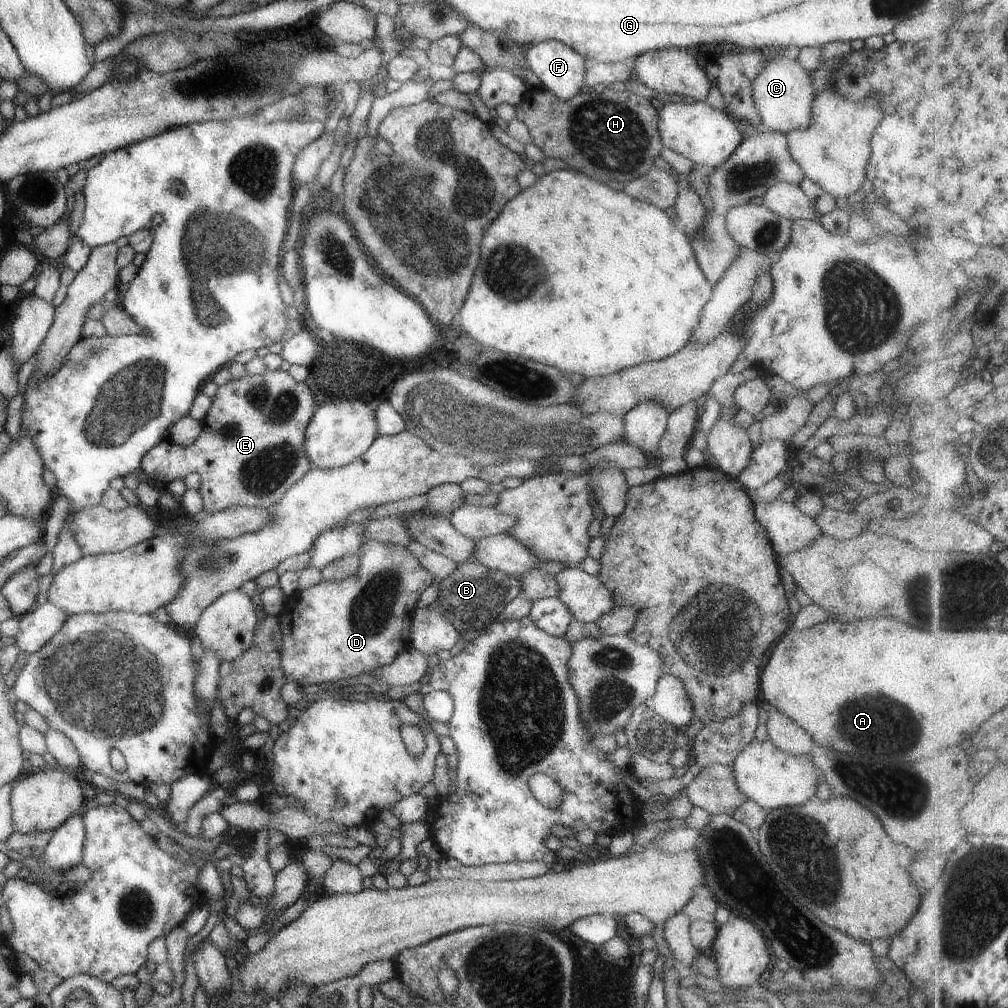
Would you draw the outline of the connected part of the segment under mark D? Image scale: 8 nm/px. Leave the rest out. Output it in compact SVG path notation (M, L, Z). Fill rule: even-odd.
M369 540L357 550L358 566L355 574L341 580L324 580L299 591L299 598L282 617L282 635L279 664L285 678L300 686L337 682L357 674L371 674L375 668L389 664L403 650L410 647L409 629L412 612L419 594L434 578L419 564L405 546Z

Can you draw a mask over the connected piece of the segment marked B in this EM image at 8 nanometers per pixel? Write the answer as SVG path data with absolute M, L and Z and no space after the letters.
M473 561L457 563L453 572L437 581L437 585L438 590L432 606L437 607L437 612L441 612L441 616L449 620L460 635L483 630L499 616L504 603L521 594L518 575L491 570Z

